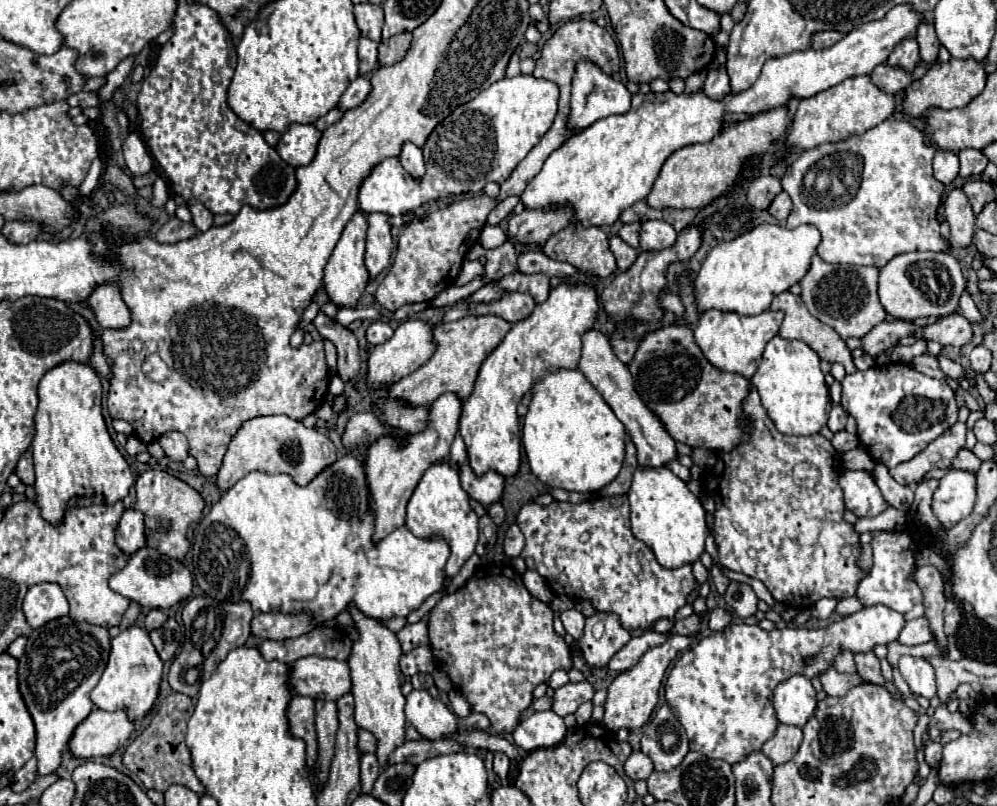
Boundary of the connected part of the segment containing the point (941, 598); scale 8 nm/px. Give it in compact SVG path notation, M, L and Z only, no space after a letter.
M933 565L917 567L916 583L921 587L921 591L923 591L925 617L929 619L929 623L933 627L935 641L945 645L947 637L943 635L943 607L945 607L947 599L945 599L943 575Z

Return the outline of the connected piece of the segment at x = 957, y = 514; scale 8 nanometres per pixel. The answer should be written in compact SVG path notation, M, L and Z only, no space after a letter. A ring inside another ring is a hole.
M949 471L933 495L933 511L943 527L953 527L973 511L977 499L975 473Z

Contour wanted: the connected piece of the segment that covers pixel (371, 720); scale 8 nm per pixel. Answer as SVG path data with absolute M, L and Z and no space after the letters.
M349 605L347 611L351 613L353 625L359 633L359 639L353 643L351 657L347 661L353 679L351 693L355 697L355 721L361 729L367 729L377 737L377 757L379 765L383 767L387 763L389 753L405 741L405 697L401 695L401 685L405 677L399 669L401 643L397 635L383 625L383 621L363 615L355 605Z

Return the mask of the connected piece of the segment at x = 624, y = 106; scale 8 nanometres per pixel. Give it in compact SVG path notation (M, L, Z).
M581 59L575 65L575 75L573 75L573 89L571 89L571 111L567 119L567 129L577 135L579 131L591 127L591 123L605 119L609 115L621 115L627 113L631 107L631 93L627 87L619 81L613 81L607 73L603 73L593 61Z

